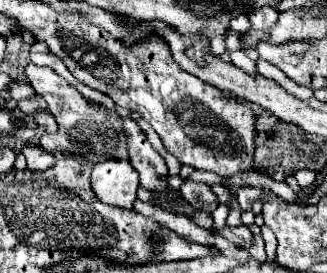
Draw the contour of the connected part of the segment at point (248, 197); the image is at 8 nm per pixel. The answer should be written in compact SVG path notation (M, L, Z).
M243 187L243 189L237 189L237 201L241 205L241 209L251 209L251 203L261 197L261 189L249 189L249 187Z

